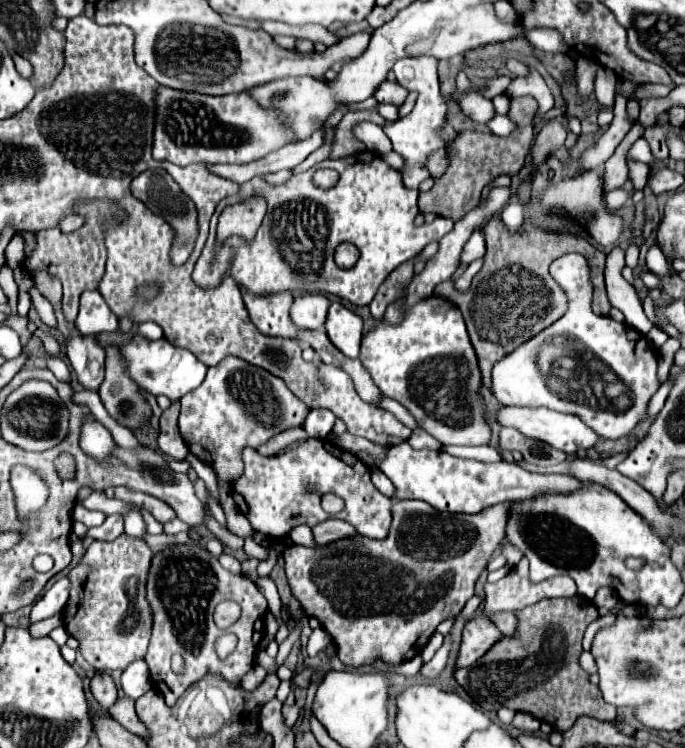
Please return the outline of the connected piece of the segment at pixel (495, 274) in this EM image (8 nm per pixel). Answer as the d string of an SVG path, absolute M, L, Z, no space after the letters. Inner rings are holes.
M493 217L483 225L485 235L485 257L481 271L473 277L471 291L459 295L455 289L439 287L439 295L449 303L459 307L463 319L467 323L467 333L471 345L477 353L481 383L489 389L489 375L493 363L505 357L509 351L519 347L531 335L537 335L567 311L567 295L557 285L557 281L549 273L549 265L565 255L565 253L581 253L589 263L589 273L593 273L593 311L597 315L609 315L611 303L607 299L603 269L605 269L605 253L595 249L583 237L573 233L557 233L547 229L537 229L529 221L525 221L517 233L509 233L501 219ZM451 291L451 293L445 293Z

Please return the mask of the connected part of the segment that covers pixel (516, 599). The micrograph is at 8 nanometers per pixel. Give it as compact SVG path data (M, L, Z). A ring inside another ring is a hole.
M523 557L501 581L485 585L485 611L515 611L547 597L573 595L577 595L577 587L569 577L551 577L541 583L531 583L529 565Z

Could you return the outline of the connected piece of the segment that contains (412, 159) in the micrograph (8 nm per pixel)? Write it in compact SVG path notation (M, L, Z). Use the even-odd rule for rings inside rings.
M421 55L421 57L413 57L413 59L401 59L395 63L393 67L393 73L397 75L397 81L399 85L403 85L407 91L417 91L419 93L419 99L413 107L413 111L395 121L395 123L387 123L383 125L383 131L385 135L391 139L393 143L393 151L399 153L401 157L405 157L405 169L401 171L403 173L403 181L405 181L405 187L409 189L419 189L419 185L429 177L429 171L425 169L425 161L427 161L427 155L435 149L441 149L445 147L447 143L437 135L435 129L443 127L445 125L445 117L447 117L447 103L445 99L441 97L439 93L439 79L437 79L437 59L433 57L427 57L427 55Z

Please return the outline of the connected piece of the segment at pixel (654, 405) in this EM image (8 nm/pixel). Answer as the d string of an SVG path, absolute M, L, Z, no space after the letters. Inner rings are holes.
M665 381L665 383L659 387L659 391L651 397L649 407L647 407L647 417L653 417L653 415L659 413L659 409L663 407L663 403L665 403L665 399L667 399L667 393L669 393L669 381Z

